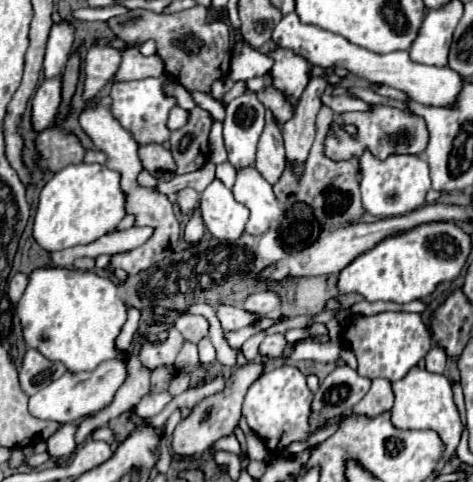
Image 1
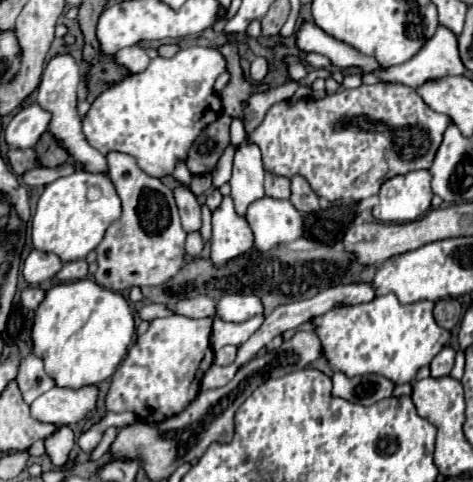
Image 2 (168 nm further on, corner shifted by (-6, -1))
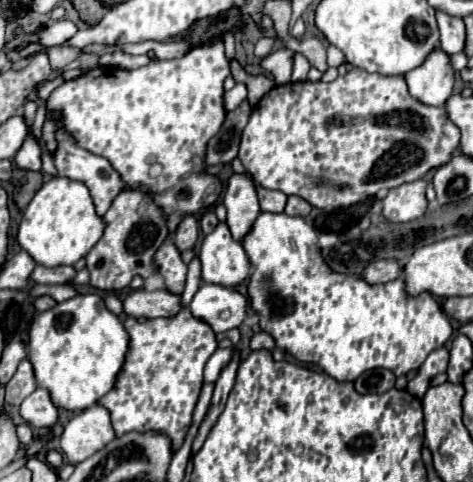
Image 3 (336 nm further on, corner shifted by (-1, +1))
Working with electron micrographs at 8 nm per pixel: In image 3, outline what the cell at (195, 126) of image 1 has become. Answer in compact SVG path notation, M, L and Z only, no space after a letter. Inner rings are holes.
M242 101L238 109L226 113L226 119L220 127L220 131L208 141L206 147L206 165L218 165L218 163L230 163L238 155L238 143L242 129L246 127L246 121L252 113L252 107L248 101Z

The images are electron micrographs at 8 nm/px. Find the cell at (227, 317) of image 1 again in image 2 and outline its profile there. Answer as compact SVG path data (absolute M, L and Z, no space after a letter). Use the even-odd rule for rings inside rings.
M195 295L189 299L179 299L175 307L171 307L177 315L189 317L189 319L201 319L201 317L215 317L215 299L207 295Z

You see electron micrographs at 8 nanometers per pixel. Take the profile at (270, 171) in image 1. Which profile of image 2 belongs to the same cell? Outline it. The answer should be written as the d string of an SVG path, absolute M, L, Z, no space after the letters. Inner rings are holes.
M267 173L265 175L265 195L273 197L273 199L289 199L291 191L289 191L289 179L285 177L277 177Z

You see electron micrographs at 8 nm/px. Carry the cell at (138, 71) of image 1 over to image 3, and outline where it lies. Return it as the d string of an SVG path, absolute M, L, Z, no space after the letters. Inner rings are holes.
M112 51L102 55L100 65L106 67L118 67L118 69L136 69L148 63L148 55L128 55L124 51Z

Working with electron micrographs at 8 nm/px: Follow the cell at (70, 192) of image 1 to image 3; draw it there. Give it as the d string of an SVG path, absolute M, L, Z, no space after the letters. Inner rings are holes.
M52 177L28 203L24 217L18 225L18 243L28 251L36 263L44 267L74 265L82 259L102 237L104 219L96 213L96 205L90 197L90 189L82 181L68 177Z

